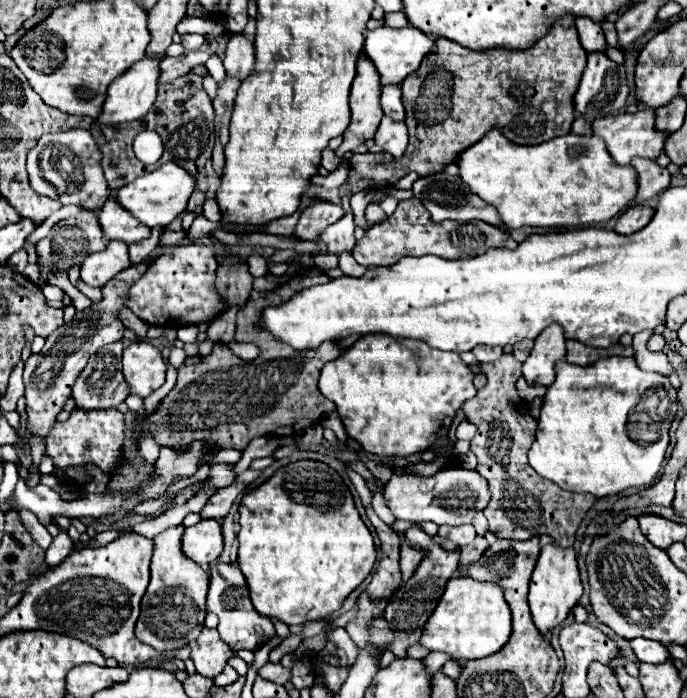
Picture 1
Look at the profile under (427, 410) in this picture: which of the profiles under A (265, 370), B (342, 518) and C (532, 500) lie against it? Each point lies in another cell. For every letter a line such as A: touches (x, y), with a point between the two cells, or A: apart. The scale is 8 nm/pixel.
A: touches (319, 378)
B: apart
C: touches (469, 398)

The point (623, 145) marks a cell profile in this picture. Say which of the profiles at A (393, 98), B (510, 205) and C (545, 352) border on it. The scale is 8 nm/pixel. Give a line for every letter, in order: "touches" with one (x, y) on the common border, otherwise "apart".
A: apart
B: touches (608, 151)
C: apart

